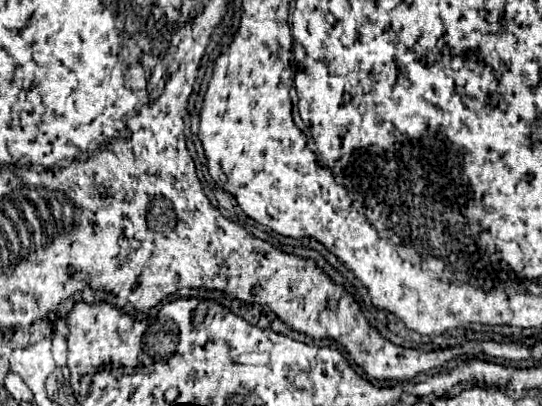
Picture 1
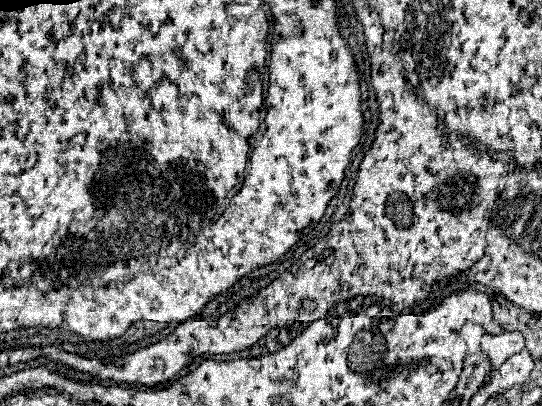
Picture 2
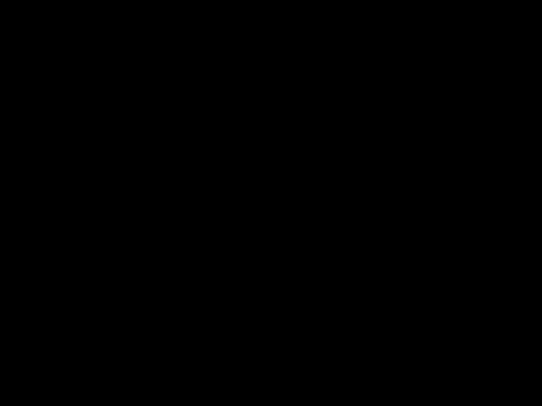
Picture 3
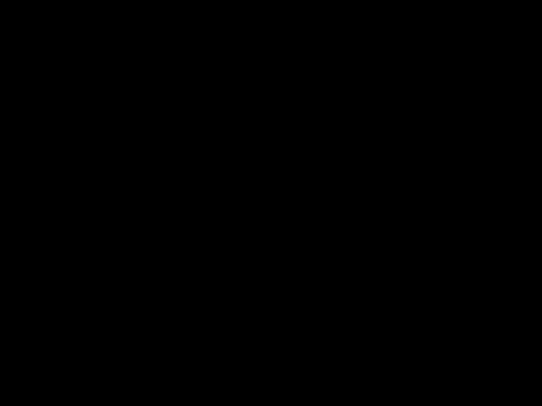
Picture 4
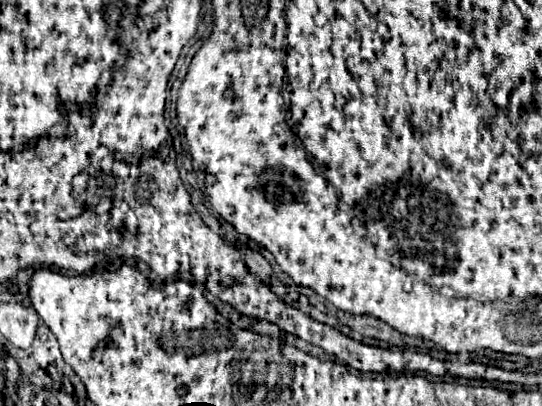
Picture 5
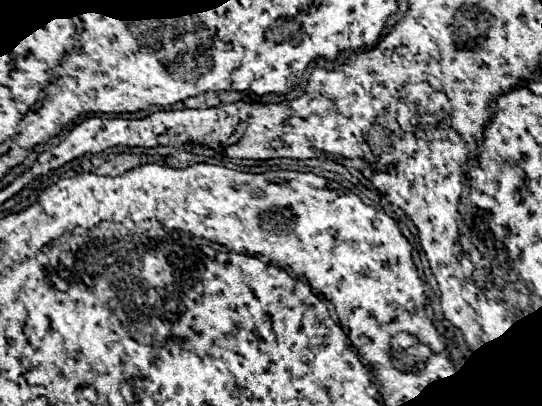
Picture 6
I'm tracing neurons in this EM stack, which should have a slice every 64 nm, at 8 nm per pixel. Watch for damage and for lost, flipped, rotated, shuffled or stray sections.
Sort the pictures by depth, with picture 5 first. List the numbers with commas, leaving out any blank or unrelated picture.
5, 6, 2, 1

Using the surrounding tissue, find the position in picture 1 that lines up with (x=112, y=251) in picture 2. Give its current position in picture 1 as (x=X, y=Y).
(x=442, y=250)

